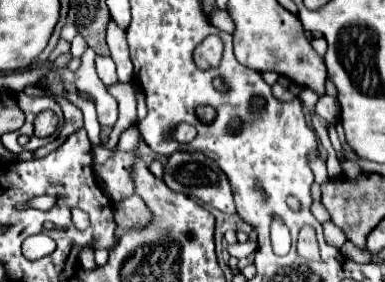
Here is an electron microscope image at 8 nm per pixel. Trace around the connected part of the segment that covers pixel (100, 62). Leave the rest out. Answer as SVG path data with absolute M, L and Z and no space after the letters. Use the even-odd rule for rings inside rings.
M95 57L95 69L99 79L103 81L103 85L115 85L117 81L117 73L115 73L115 63L111 57Z

